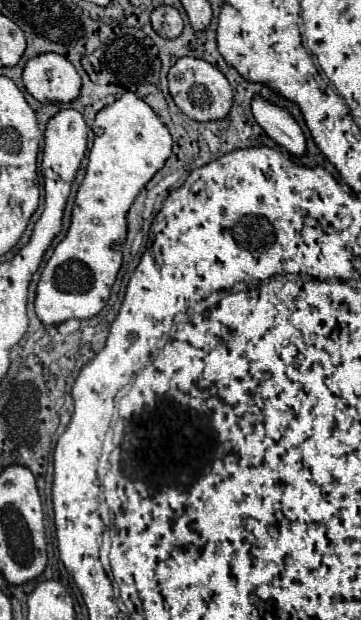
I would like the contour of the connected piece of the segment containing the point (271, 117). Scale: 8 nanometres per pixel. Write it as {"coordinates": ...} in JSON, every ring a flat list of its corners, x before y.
{"coordinates":[[262,96,252,98,252,116,260,124,260,128,282,148,286,148,292,156,300,158,306,154,306,136,300,124,292,118,292,114]]}

